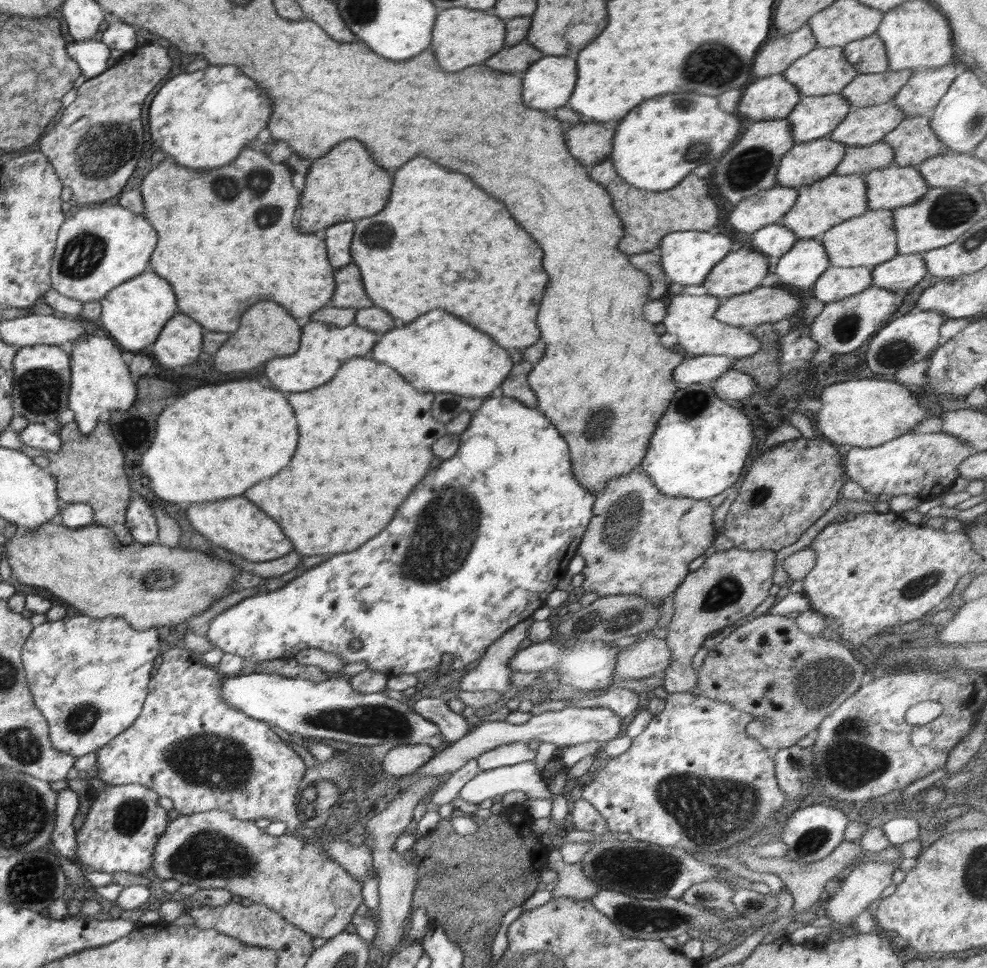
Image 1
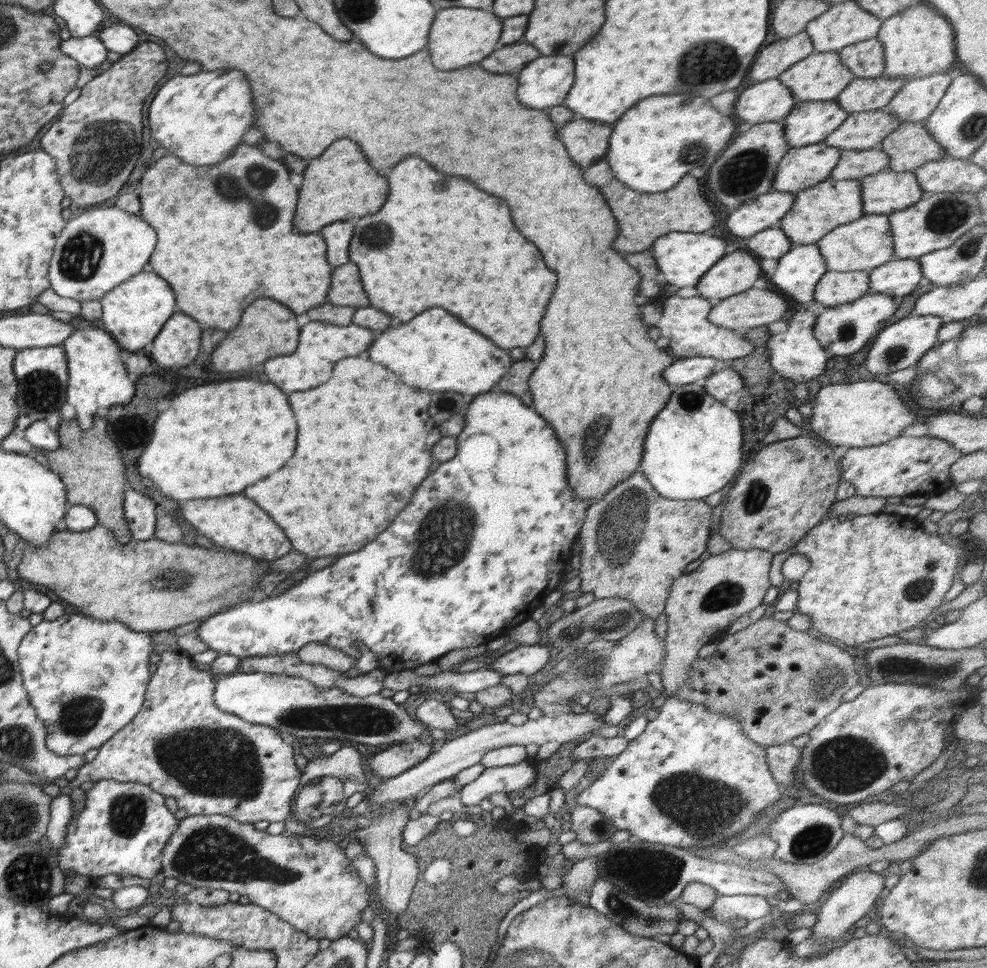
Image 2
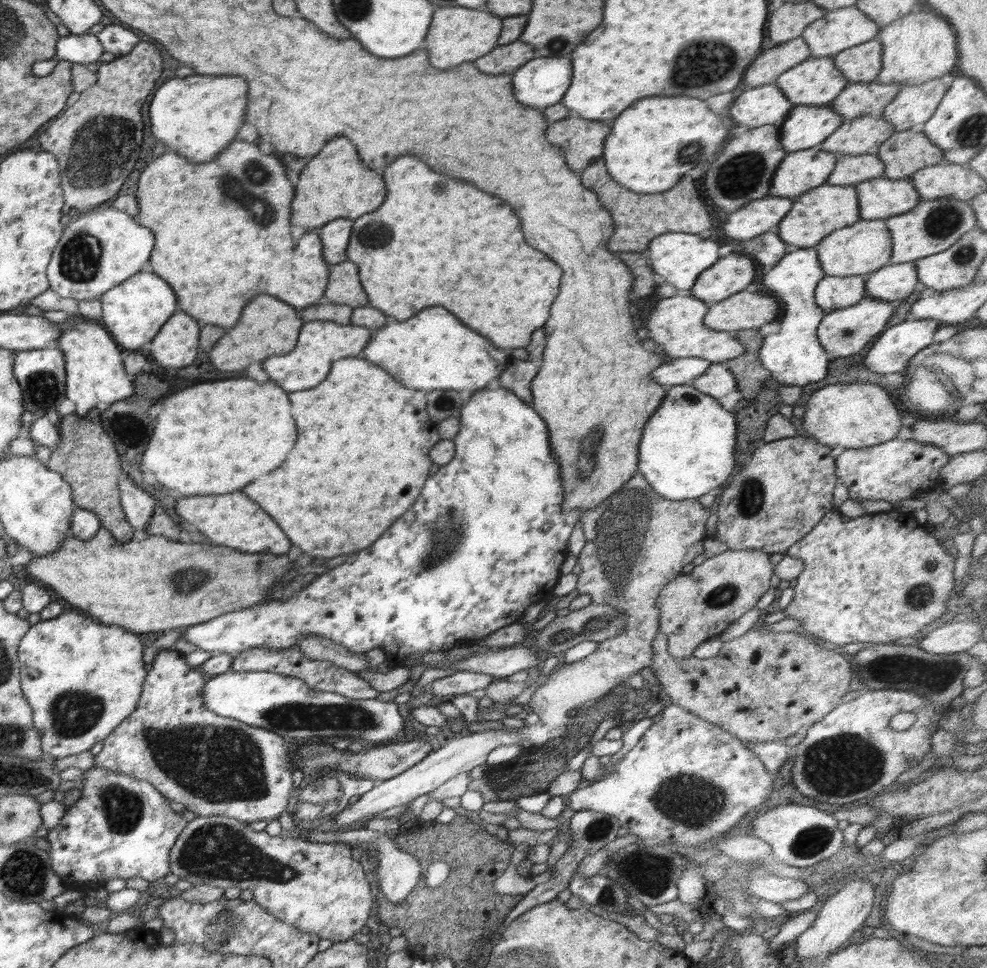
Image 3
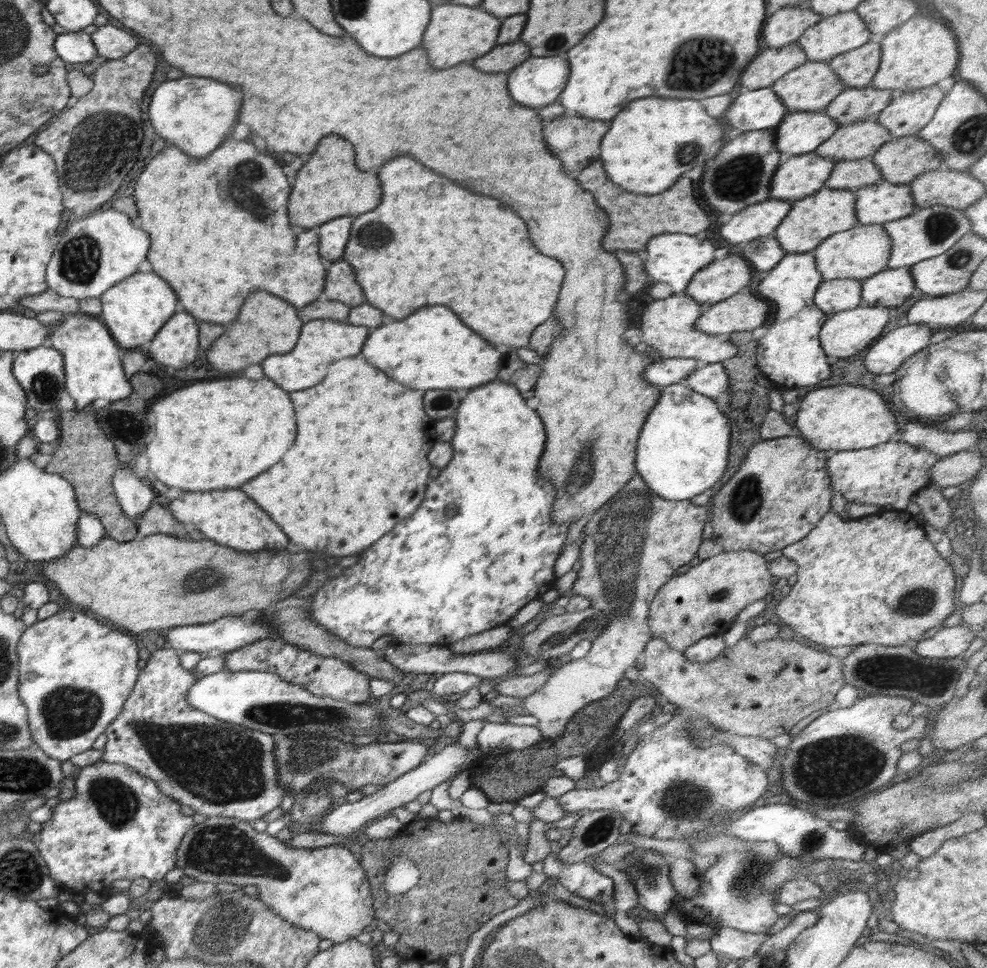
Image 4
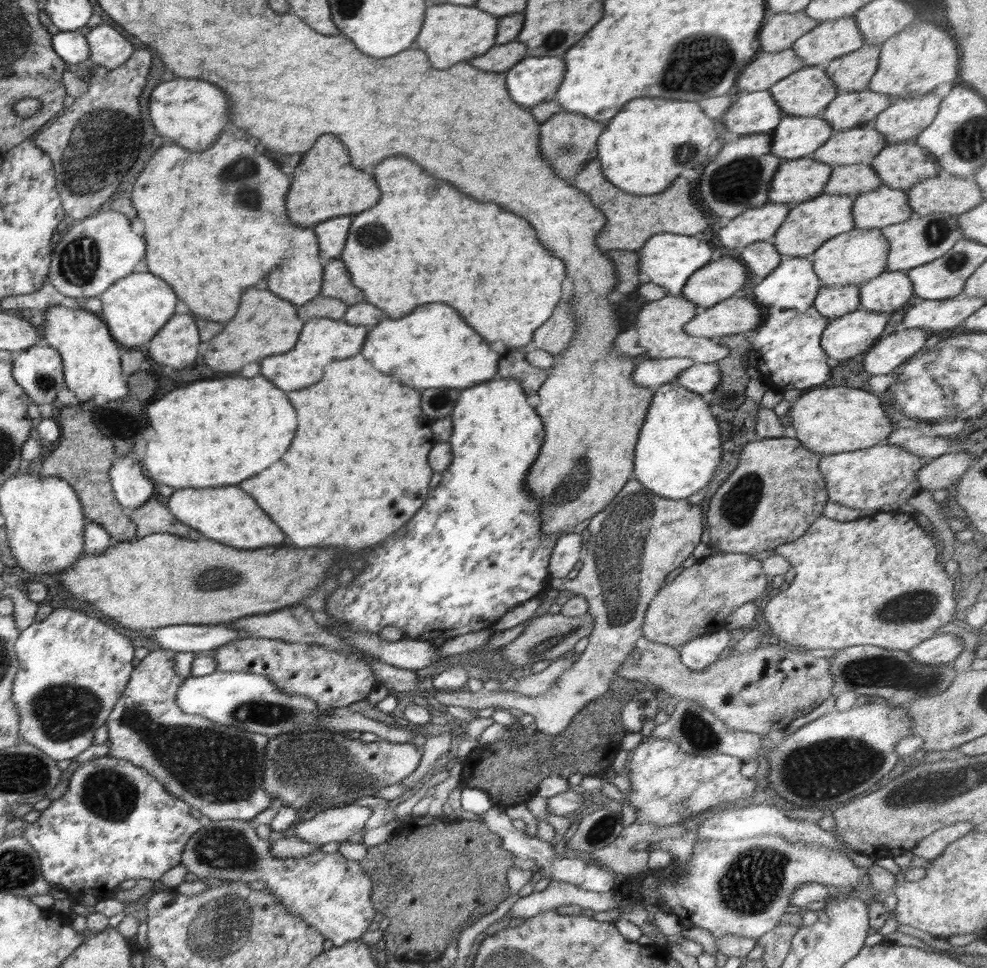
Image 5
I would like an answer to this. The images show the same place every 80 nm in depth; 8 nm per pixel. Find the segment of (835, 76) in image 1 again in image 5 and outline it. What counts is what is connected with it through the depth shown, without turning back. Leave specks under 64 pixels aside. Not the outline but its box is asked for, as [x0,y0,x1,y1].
[770,65,840,116]

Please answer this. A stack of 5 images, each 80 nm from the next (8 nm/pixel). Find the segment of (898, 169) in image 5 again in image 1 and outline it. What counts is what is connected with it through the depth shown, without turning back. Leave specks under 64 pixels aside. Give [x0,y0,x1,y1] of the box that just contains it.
[883,109,949,167]

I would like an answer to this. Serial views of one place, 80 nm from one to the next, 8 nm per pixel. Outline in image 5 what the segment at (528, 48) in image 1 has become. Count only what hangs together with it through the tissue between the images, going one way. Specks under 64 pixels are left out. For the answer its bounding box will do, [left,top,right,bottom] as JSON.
[468,41,528,72]

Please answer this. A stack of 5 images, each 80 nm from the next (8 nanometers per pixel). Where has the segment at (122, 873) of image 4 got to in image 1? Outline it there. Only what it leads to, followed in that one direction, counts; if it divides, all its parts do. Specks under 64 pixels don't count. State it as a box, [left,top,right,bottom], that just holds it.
[73,784,171,875]

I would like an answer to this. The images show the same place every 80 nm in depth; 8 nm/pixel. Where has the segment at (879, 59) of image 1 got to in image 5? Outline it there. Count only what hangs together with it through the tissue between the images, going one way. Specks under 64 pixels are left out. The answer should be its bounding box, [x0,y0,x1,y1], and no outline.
[825,44,881,93]

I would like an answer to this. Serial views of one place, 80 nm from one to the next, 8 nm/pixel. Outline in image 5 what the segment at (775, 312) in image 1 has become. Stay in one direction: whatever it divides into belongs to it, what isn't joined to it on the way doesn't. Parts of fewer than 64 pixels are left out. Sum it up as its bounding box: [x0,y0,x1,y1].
[684,295,762,338]

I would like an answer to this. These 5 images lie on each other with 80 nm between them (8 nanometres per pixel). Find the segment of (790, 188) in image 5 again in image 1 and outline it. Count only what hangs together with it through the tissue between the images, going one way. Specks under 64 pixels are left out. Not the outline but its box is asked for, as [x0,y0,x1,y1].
[776,135,848,188]

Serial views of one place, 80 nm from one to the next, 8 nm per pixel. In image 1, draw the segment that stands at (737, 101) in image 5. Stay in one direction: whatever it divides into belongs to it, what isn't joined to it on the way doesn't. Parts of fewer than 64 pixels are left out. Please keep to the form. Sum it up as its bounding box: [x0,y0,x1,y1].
[738,73,801,122]

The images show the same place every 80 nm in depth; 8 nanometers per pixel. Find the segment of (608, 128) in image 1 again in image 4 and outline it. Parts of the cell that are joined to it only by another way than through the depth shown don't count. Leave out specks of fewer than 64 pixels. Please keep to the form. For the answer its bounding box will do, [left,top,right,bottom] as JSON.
[544,115,610,176]

